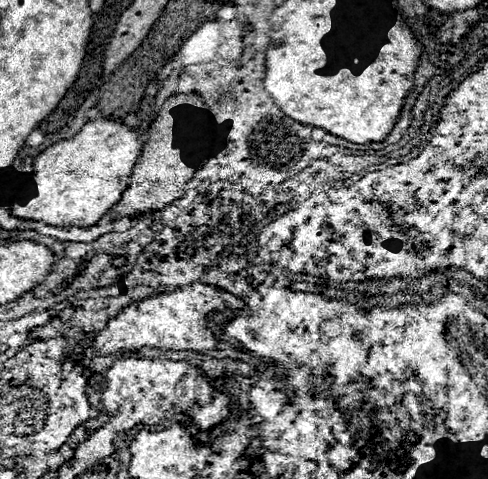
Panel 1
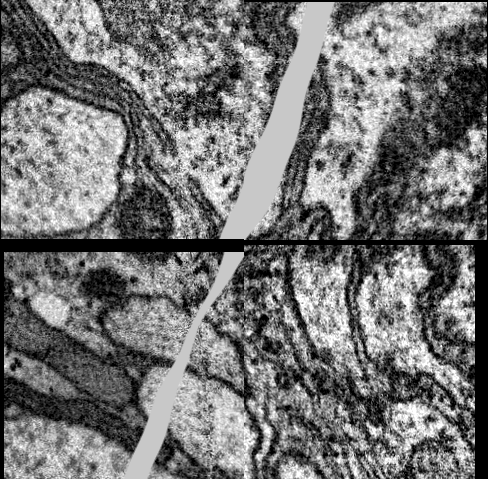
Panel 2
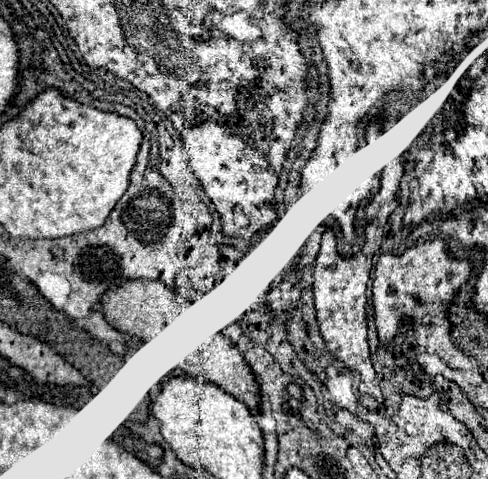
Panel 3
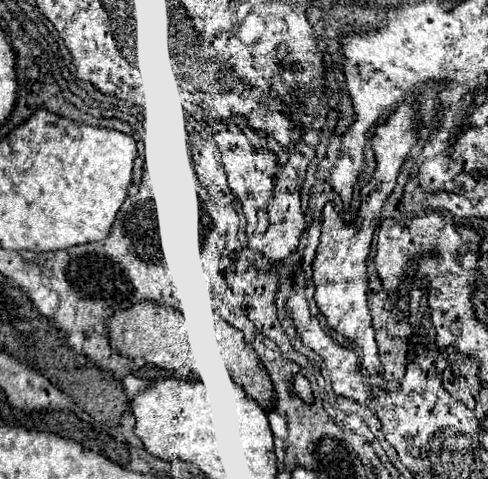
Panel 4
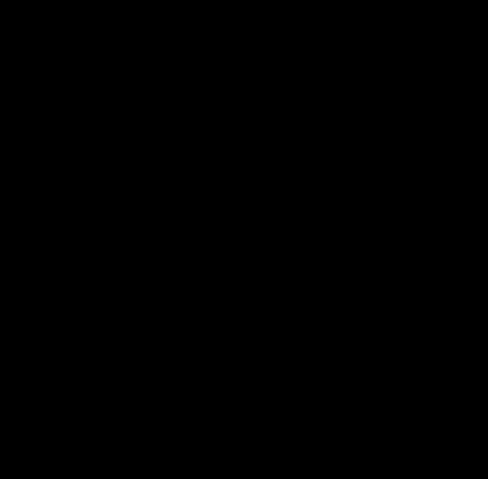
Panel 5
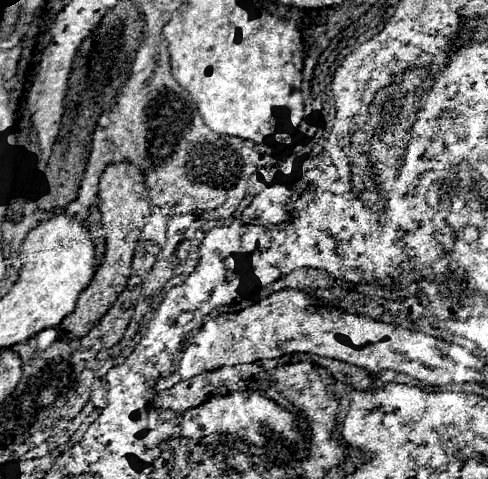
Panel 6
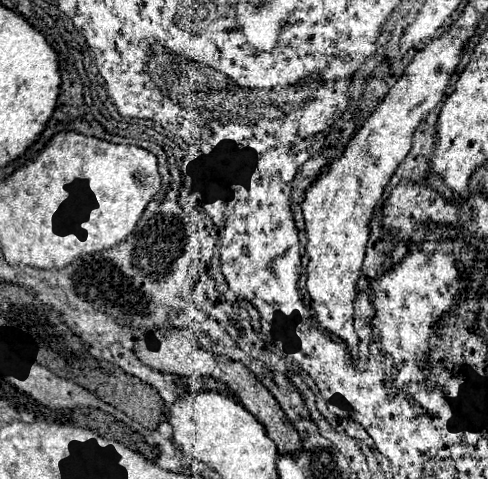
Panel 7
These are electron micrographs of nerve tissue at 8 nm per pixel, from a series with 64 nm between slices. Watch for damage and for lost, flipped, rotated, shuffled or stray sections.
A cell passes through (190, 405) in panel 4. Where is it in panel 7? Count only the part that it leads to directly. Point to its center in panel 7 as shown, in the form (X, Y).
(211, 428)

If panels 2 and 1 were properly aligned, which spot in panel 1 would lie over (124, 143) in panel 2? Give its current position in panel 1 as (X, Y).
(344, 140)

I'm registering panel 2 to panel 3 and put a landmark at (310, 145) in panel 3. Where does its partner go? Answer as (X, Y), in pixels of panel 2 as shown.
(318, 151)

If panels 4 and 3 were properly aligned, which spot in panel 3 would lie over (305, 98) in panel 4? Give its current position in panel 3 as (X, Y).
(293, 101)

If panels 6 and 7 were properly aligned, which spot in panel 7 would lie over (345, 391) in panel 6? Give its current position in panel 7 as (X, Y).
(418, 184)

